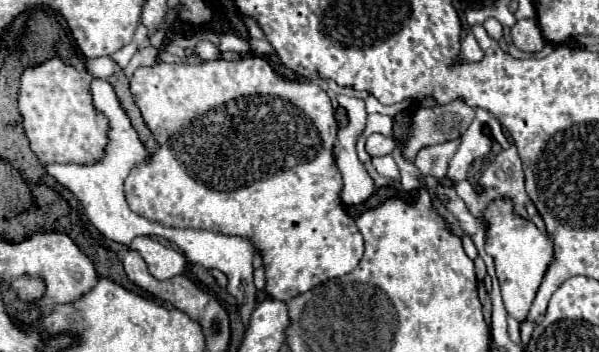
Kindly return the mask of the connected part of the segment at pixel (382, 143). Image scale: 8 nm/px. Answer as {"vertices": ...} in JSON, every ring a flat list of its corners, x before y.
{"vertices":[[379,133,367,137,367,145,365,145,365,149,371,157,389,155,389,153,395,151,395,147,397,147,397,141,393,137,385,137,385,135,379,135]]}

